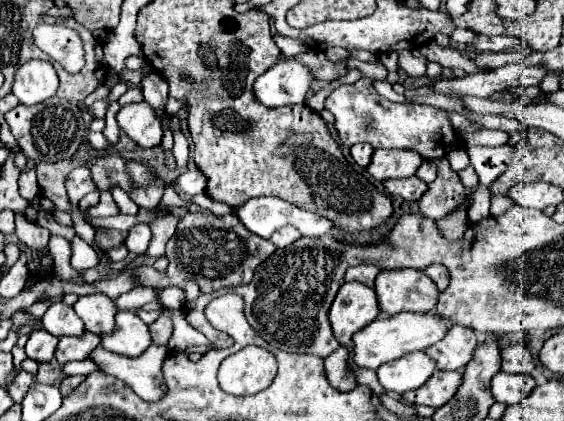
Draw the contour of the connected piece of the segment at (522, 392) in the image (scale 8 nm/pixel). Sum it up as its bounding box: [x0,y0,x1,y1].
[492,373,534,405]

